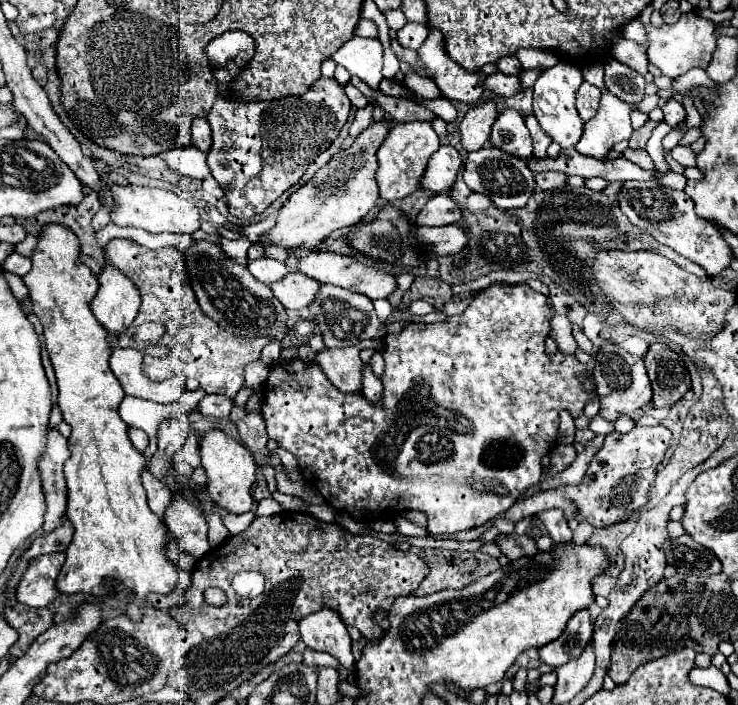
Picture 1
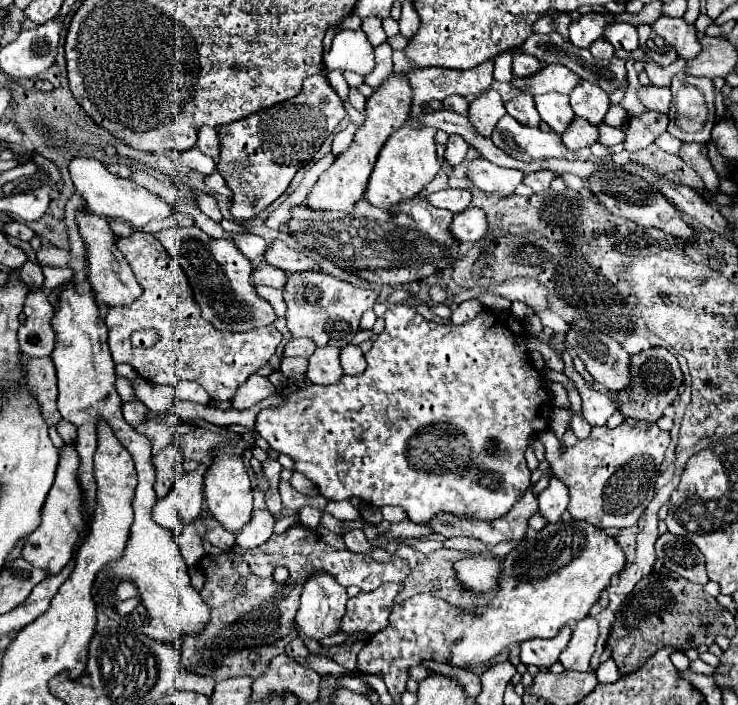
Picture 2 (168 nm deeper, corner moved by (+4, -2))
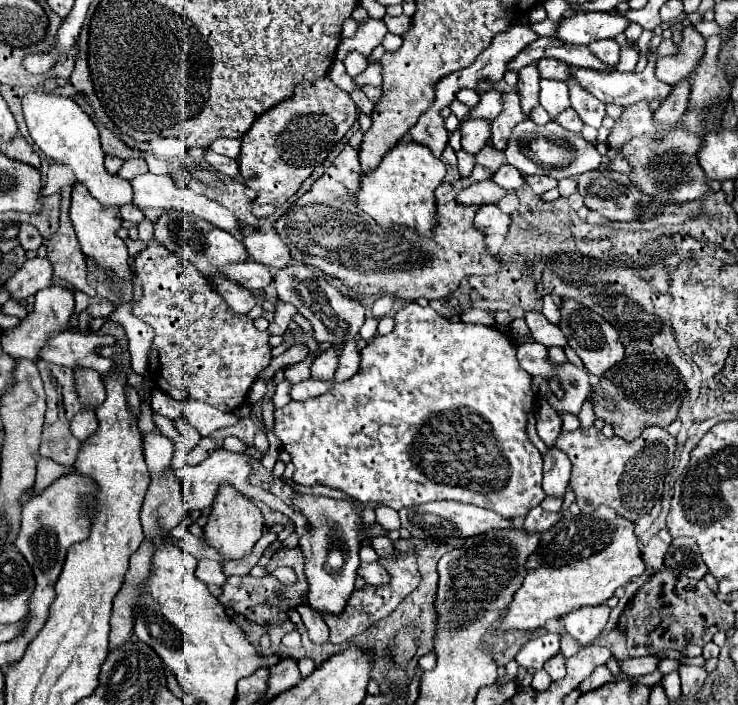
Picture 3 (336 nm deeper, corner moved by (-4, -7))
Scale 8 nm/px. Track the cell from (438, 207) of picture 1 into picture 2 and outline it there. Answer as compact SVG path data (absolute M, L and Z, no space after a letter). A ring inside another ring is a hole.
M443 189L443 191L437 191L437 193L431 193L429 197L429 203L433 203L435 207L441 207L441 209L449 209L453 213L461 213L465 211L469 205L471 205L471 191L465 191L465 189Z

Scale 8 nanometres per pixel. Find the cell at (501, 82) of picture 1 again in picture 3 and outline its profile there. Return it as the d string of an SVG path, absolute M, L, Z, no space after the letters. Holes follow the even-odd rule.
M671 39L663 40L658 48L656 54L652 54L648 57L647 68L643 70L643 72L633 72L633 74L623 74L623 72L609 72L609 74L603 74L603 72L595 72L595 70L585 70L585 68L577 68L577 70L573 70L571 72L571 78L581 86L581 88L585 88L587 92L591 92L595 98L599 98L601 102L605 102L605 104L609 104L609 102L613 102L613 104L619 104L619 106L633 106L633 104L637 104L637 102L641 102L641 100L645 100L645 102L653 102L653 100L659 100L659 102L663 102L669 94L671 94L671 90L673 90L673 86L669 86L669 84L663 84L661 80L657 80L657 76L655 76L655 57L657 55L673 55L675 50L674 43Z

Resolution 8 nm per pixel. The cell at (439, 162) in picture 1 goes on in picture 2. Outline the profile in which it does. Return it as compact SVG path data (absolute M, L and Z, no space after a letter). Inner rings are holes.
M449 135L449 141L447 141L447 149L445 149L443 159L451 167L455 167L455 165L459 165L465 159L467 149L469 149L469 145L467 145L467 141L461 135Z

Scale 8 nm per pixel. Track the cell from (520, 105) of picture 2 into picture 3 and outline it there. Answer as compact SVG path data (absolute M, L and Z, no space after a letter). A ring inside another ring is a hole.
M529 64L519 70L517 94L521 98L521 110L527 118L531 118L531 110L539 104L539 72L535 64Z

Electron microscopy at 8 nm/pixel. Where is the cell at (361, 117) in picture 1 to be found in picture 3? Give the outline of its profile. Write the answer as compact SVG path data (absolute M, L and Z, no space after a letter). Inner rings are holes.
M345 144L345 148L323 172L323 176L313 182L311 190L305 192L295 204L291 204L287 214L283 214L273 224L273 228L291 248L291 256L295 262L313 266L329 276L339 278L355 292L389 294L403 300L417 300L417 298L441 300L441 298L449 298L459 288L459 282L463 278L473 274L495 274L501 266L495 256L487 254L483 244L485 236L473 228L473 216L479 208L461 206L455 202L457 192L467 188L467 184L469 184L467 178L461 178L457 182L443 182L437 188L437 218L435 218L433 234L429 238L413 234L413 230L403 224L393 224L385 228L357 206L355 192L359 190L359 158L357 158L357 150L351 144Z

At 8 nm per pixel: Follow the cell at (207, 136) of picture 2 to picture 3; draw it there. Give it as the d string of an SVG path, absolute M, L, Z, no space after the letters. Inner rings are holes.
M217 138L215 142L211 142L211 150L217 152L217 154L223 154L223 156L229 156L229 158L237 158L239 156L239 146L241 142L239 140L227 140L227 138Z

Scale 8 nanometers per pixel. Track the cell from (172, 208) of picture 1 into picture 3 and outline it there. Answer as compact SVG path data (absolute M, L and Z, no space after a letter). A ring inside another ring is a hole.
M29 92L23 98L23 114L33 142L55 162L71 166L77 176L77 182L81 182L95 200L99 200L103 206L133 204L131 184L127 184L127 180L119 178L117 174L113 176L105 170L105 154L99 144L99 130L75 100L55 94Z

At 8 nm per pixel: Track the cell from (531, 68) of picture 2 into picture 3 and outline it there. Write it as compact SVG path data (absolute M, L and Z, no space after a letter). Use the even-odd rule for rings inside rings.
M543 58L537 62L537 70L541 78L549 78L549 80L567 80L571 68L567 64L563 64L561 60L551 60L551 58Z

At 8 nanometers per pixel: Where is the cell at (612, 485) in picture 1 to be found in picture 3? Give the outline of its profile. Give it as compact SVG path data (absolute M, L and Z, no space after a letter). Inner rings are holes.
M577 428L575 432L561 432L555 440L555 448L563 450L571 464L571 490L575 492L575 504L581 512L591 514L601 504L613 508L617 516L635 522L637 518L651 512L651 508L661 500L663 482L669 470L673 468L675 454L675 438L659 428L645 428L643 434L631 442L611 436L605 438L601 430Z

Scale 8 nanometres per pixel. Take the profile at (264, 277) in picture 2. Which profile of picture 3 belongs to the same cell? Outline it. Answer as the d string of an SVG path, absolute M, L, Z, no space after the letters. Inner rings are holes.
M259 262L231 264L231 266L223 268L223 272L227 272L227 276L231 276L231 280L243 284L249 290L263 290L273 280L273 274L269 272L269 268Z

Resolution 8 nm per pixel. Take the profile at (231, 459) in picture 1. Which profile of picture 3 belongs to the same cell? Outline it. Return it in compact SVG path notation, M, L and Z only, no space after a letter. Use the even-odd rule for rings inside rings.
M231 484L219 486L219 492L217 492L213 506L211 506L209 522L205 526L205 536L207 536L209 546L213 546L225 560L243 558L243 556L251 554L251 548L255 546L255 542L263 534L263 526L265 526L263 516L259 512L259 508L253 504L253 500L245 498Z

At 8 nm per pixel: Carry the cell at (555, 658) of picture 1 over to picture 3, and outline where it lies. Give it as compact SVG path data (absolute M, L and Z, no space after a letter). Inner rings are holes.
M543 634L537 636L533 640L529 640L519 654L515 656L517 664L523 668L533 668L533 670L541 670L545 666L547 660L551 660L553 656L557 656L561 652L561 634Z

